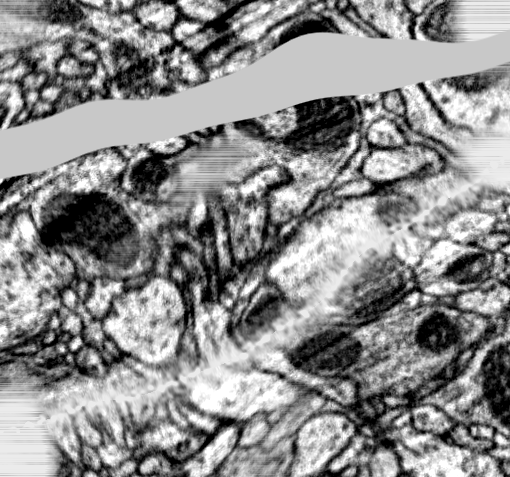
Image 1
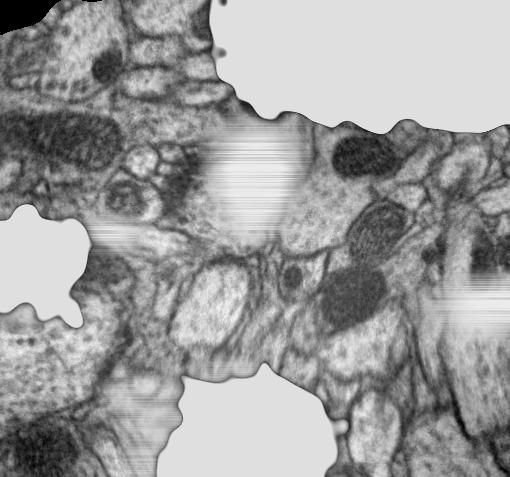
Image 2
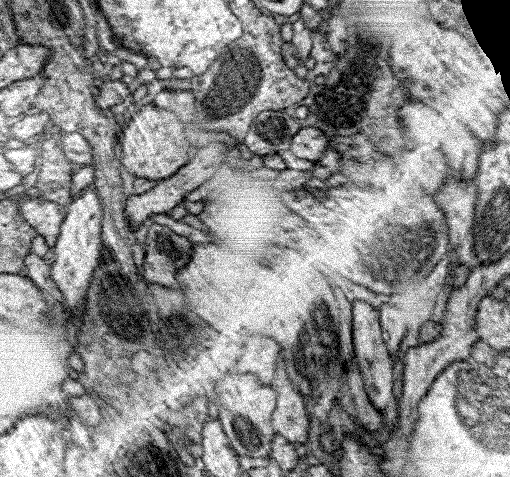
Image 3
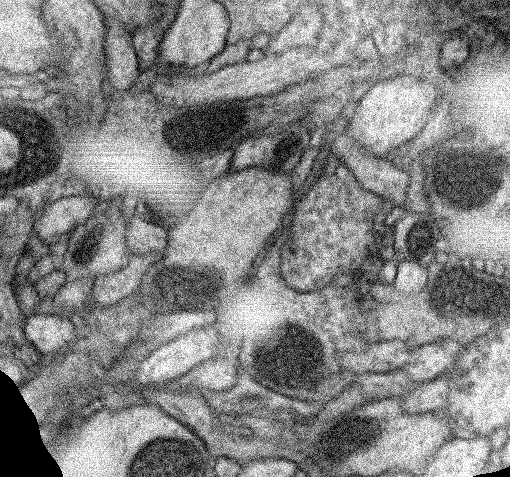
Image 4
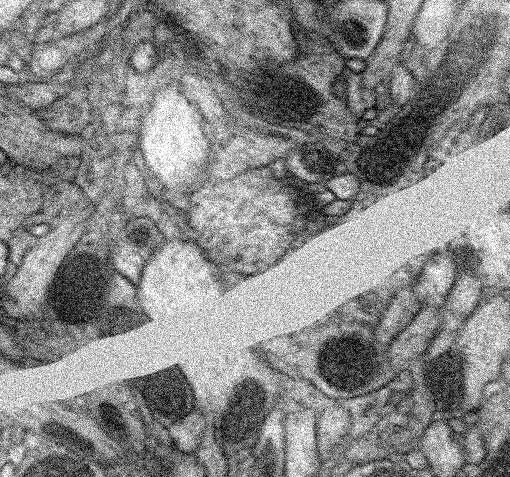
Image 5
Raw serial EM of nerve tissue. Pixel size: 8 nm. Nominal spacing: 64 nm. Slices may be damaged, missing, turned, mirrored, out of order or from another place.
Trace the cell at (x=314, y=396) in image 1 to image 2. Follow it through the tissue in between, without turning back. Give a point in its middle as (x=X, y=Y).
(x=339, y=392)

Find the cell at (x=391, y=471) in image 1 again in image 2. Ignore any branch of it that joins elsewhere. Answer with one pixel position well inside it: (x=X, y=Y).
(x=431, y=328)

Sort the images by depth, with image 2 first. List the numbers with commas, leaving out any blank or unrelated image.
2, 5, 4, 3, 1

